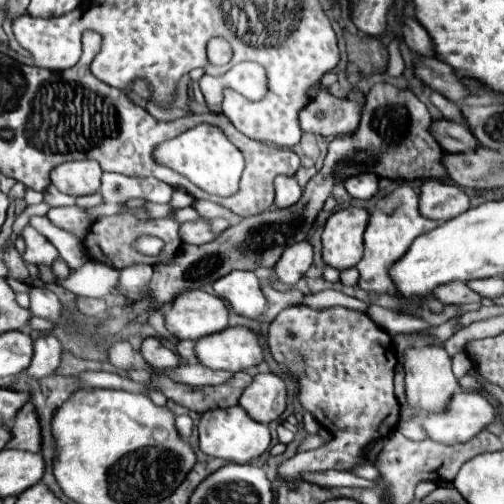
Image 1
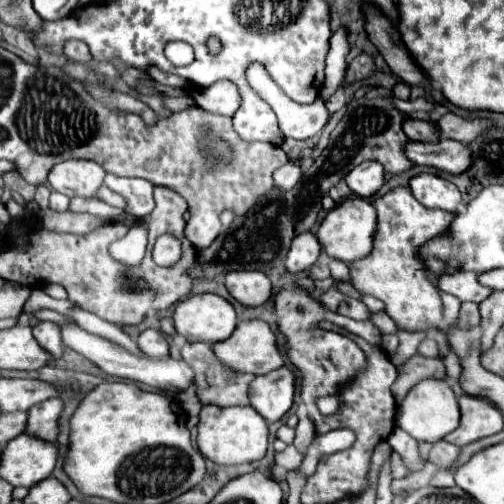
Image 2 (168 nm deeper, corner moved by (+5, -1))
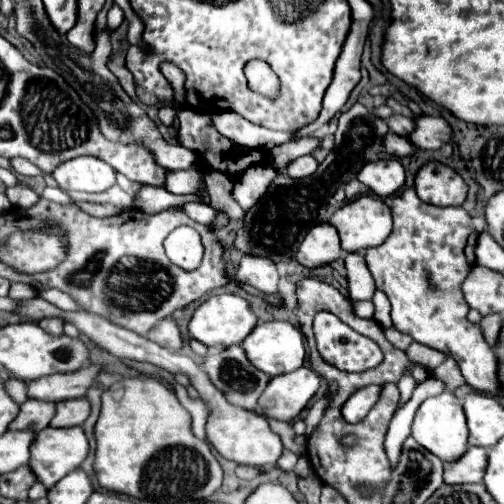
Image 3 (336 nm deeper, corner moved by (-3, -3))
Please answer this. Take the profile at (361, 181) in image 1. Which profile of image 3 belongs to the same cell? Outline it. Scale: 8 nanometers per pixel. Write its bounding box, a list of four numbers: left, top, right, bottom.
[358,158,406,198]

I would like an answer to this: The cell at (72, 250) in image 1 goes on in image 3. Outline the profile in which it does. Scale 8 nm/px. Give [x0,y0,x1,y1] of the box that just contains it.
[6,180,38,208]

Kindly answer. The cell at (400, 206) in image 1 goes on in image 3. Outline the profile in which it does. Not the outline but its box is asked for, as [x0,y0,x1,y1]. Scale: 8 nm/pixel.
[366,188,496,396]

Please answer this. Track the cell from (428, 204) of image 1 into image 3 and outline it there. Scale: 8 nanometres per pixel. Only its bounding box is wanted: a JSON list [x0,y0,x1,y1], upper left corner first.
[416,162,468,206]

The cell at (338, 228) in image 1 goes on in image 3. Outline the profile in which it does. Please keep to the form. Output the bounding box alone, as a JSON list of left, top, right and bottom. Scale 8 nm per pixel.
[330,196,392,252]

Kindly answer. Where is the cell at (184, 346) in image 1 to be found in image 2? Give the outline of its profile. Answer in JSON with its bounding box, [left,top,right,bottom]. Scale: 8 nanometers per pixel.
[180,342,256,406]

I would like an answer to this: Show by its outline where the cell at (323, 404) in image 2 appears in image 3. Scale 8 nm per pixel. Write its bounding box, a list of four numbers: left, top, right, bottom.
[342,384,382,422]

